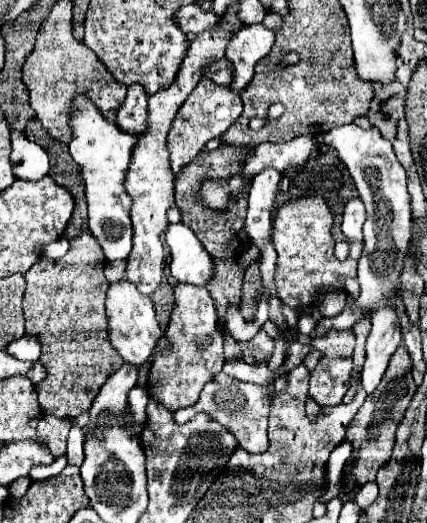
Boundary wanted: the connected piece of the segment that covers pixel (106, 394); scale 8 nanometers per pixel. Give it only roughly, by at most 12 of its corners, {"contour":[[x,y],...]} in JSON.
{"contour":[[124,361],[102,385],[90,409],[88,433],[102,411],[120,419],[136,385],[138,365]]}

